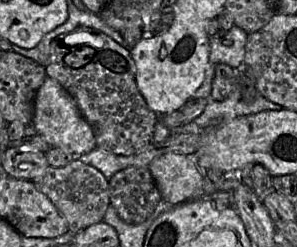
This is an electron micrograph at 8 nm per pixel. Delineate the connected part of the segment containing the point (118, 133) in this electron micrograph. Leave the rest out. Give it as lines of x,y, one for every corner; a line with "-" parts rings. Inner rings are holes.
74,32
67,35
62,42
61,40
53,42
53,63
46,66
45,70
48,77
56,80
73,97
83,117
93,128
98,148
116,155
130,156
154,144
153,134
159,115
147,105
138,89
136,66
129,47
119,45
101,32
-
95,38
102,41
102,47
96,50
91,62
78,69
70,68
64,63
63,58
68,51
68,47
76,45
89,45
92,47
91,42
95,42

